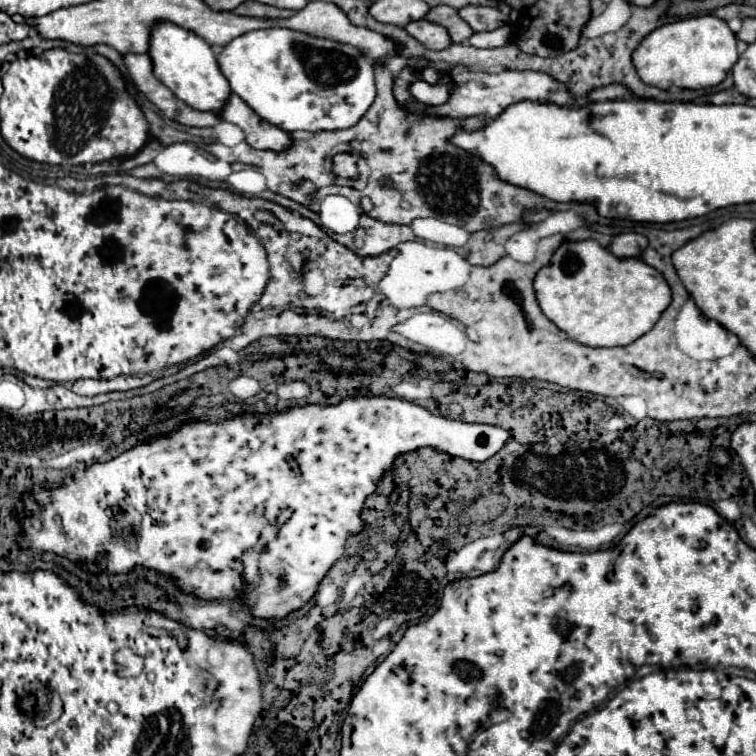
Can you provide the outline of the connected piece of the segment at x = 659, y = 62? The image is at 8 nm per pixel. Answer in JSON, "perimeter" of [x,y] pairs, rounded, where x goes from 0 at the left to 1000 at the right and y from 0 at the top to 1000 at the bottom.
{"perimeter":[[[930,20],[930,22],[890,28],[890,30],[874,33],[866,41],[861,41],[848,54],[848,60],[840,65],[837,86],[840,86],[848,107],[856,112],[864,112],[869,118],[885,118],[888,112],[893,112],[898,118],[938,118],[938,115],[948,115],[962,102],[967,89],[975,83],[975,75],[978,75],[975,49],[962,36],[962,30],[946,20]]]}

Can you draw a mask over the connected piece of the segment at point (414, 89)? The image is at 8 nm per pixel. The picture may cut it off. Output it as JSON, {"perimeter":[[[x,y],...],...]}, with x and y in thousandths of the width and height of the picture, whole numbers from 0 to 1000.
{"perimeter":[[[586,102],[578,112],[565,112],[562,107],[552,107],[544,112],[544,123],[549,128],[549,134],[554,134],[557,139],[583,139],[594,131],[597,123],[597,107],[591,102]]]}

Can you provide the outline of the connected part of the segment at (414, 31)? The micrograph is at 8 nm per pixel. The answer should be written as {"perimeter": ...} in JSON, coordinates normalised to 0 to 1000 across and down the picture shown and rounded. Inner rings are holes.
{"perimeter":[[[562,25],[538,30],[536,41],[567,65],[589,65],[597,60],[597,52],[594,52],[594,44],[589,41],[589,36],[567,30]]]}

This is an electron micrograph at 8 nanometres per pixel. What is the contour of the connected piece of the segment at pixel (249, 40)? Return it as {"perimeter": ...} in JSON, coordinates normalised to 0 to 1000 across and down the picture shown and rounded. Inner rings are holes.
{"perimeter":[[[356,36],[321,44],[295,62],[287,75],[290,91],[313,123],[340,152],[351,160],[372,168],[374,173],[443,173],[467,168],[491,142],[496,131],[493,83],[470,62],[446,57],[440,52],[425,52],[380,36]]]}

